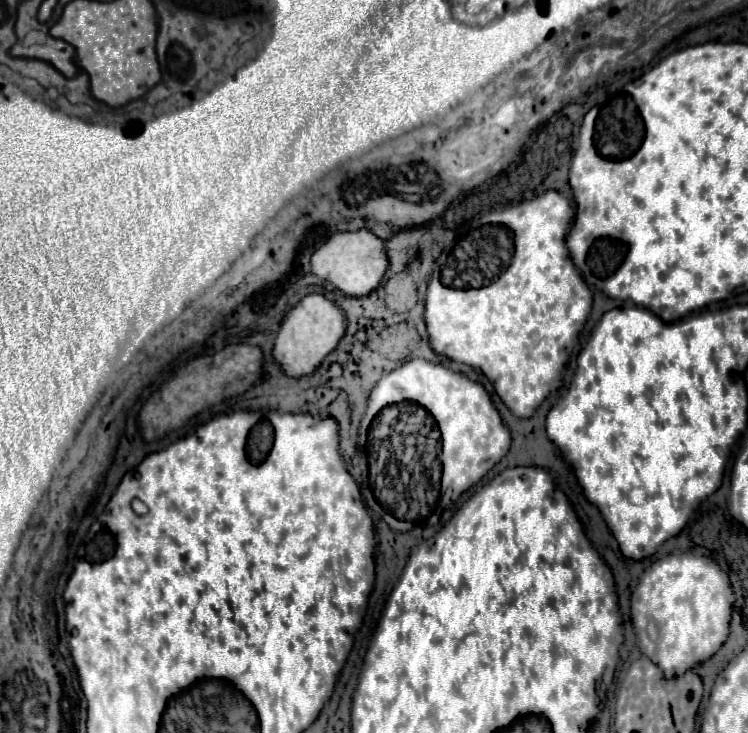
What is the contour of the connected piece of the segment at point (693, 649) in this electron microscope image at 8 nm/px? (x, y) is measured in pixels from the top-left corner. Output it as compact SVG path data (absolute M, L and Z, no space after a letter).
M692 551L672 553L656 561L640 577L630 603L640 653L658 665L666 679L684 675L694 665L710 659L728 637L732 609L728 577L712 559L694 555Z

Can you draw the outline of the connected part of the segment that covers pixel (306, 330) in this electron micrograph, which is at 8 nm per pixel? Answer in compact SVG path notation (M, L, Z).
M308 295L286 315L274 341L272 357L280 365L280 371L284 375L294 379L310 377L334 351L342 335L344 335L344 313L324 295Z

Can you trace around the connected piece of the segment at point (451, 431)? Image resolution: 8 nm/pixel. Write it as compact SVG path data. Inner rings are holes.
M412 359L394 371L386 373L370 393L368 409L360 423L359 438L367 439L370 425L376 415L388 403L413 401L420 403L436 421L442 435L442 509L450 507L468 487L476 485L500 459L508 453L510 433L504 427L498 411L494 409L488 393L466 379L462 373L454 373L442 365L434 365L424 359Z

